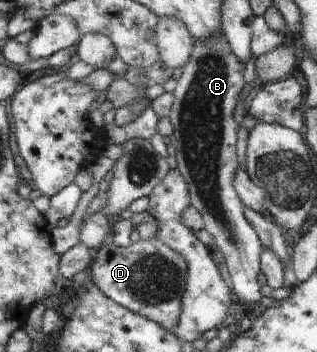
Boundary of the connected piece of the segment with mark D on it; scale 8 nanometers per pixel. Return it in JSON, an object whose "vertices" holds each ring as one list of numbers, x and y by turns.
{"vertices":[[153,237,133,243,130,247,116,247,109,240,95,250,90,271,94,283,116,303,151,319,168,331,174,332,180,325,182,301,188,285,188,263,164,241]]}

